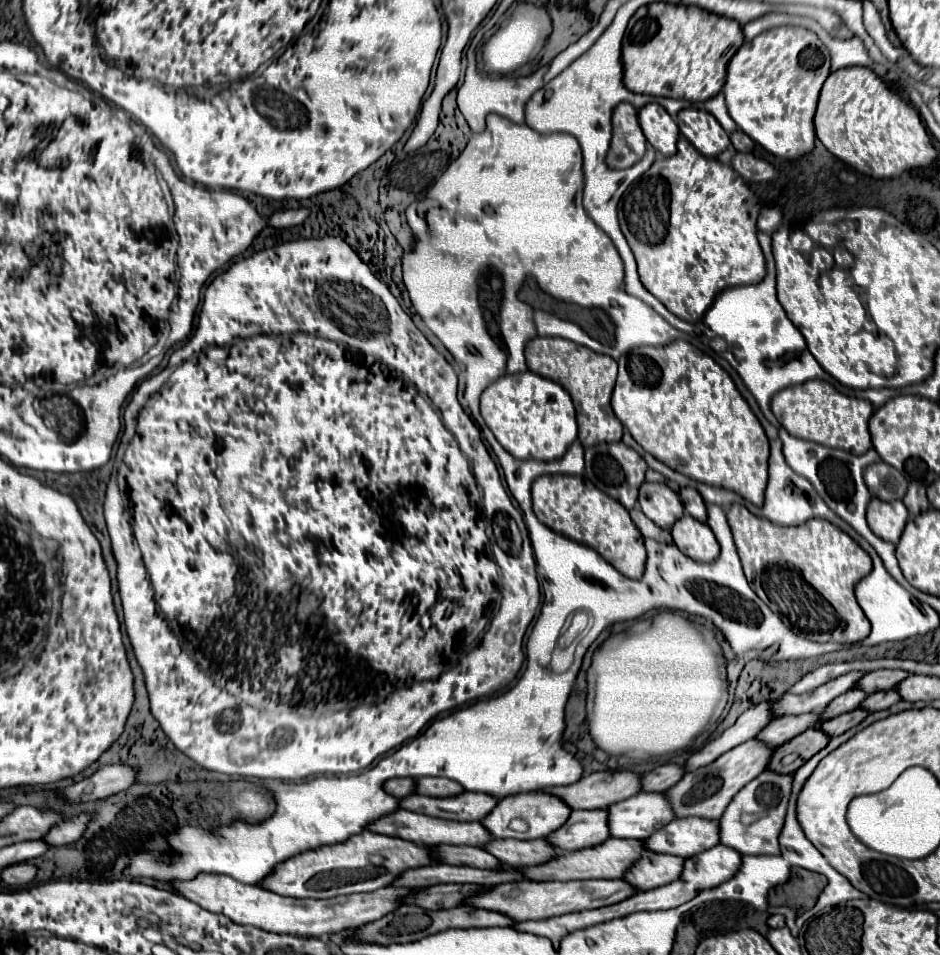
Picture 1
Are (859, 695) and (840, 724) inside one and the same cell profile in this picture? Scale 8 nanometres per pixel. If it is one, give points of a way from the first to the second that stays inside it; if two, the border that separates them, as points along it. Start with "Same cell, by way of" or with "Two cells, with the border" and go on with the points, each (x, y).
Two cells, with the border (822, 722), (843, 715), (843, 713), (853, 712), (862, 706)

